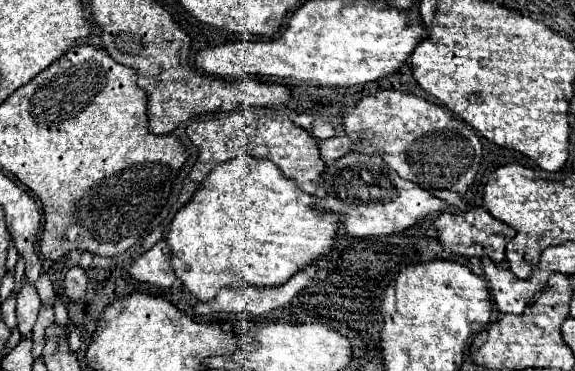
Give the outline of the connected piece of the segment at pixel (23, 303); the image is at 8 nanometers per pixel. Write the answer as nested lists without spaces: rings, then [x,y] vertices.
[[[22,279],[22,289],[18,291],[18,307],[16,307],[18,329],[22,337],[30,335],[38,317],[38,309],[40,309],[40,297],[38,297],[36,287],[28,283],[28,279]]]

